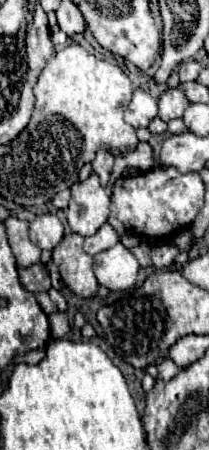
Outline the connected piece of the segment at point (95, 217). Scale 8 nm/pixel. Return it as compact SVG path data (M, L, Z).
M92 172L84 182L76 182L70 188L68 204L68 224L72 232L80 236L92 236L110 214L110 198L100 186L98 176Z

